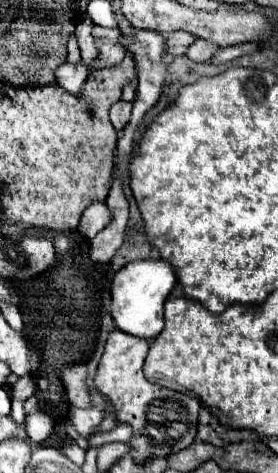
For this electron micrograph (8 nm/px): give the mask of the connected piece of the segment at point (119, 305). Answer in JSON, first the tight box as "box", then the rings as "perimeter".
{"box":[111,260,175,340],"perimeter":[[[135,260],[123,266],[111,284],[111,318],[115,328],[137,338],[153,340],[163,330],[163,304],[175,282],[173,266],[163,260]]]}

